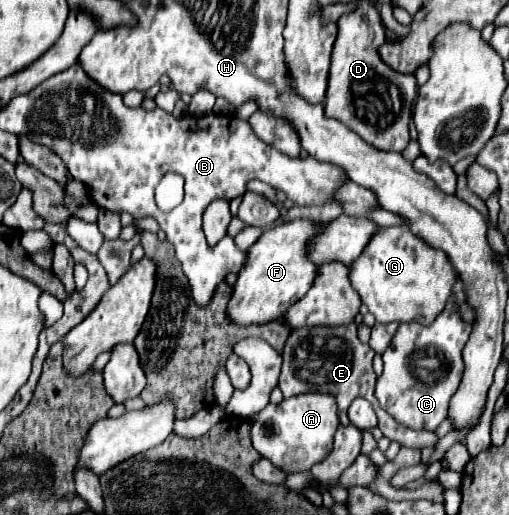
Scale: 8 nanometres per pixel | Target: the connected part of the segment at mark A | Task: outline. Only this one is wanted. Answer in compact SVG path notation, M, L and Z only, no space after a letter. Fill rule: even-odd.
M299 394L281 404L269 404L249 420L253 448L287 474L309 472L311 466L323 460L331 452L333 434L339 426L335 398L327 394Z

